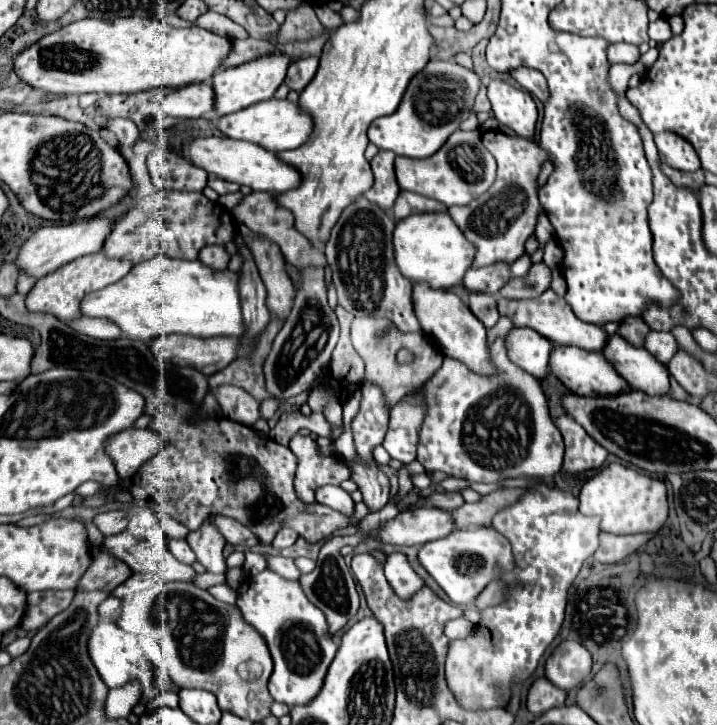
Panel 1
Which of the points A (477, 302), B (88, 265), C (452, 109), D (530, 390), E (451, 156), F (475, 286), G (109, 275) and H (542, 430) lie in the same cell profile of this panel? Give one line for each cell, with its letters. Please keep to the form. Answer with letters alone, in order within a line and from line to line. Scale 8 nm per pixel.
A
B G
C
D H
E
F

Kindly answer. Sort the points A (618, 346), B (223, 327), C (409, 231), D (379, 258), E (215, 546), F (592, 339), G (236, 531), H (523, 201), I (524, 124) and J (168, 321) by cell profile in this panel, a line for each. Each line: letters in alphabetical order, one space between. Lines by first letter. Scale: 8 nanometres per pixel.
A
B J
C
D
E
F
G
H
I

